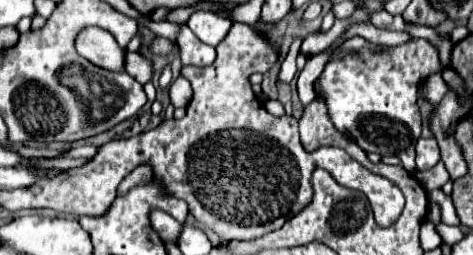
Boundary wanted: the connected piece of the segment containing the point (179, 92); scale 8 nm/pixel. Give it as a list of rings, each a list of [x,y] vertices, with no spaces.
[[[179,76],[179,78],[169,86],[170,102],[175,108],[185,108],[187,104],[189,104],[189,100],[191,100],[191,92],[189,92],[189,88],[185,88],[183,84],[185,84],[185,78]]]

